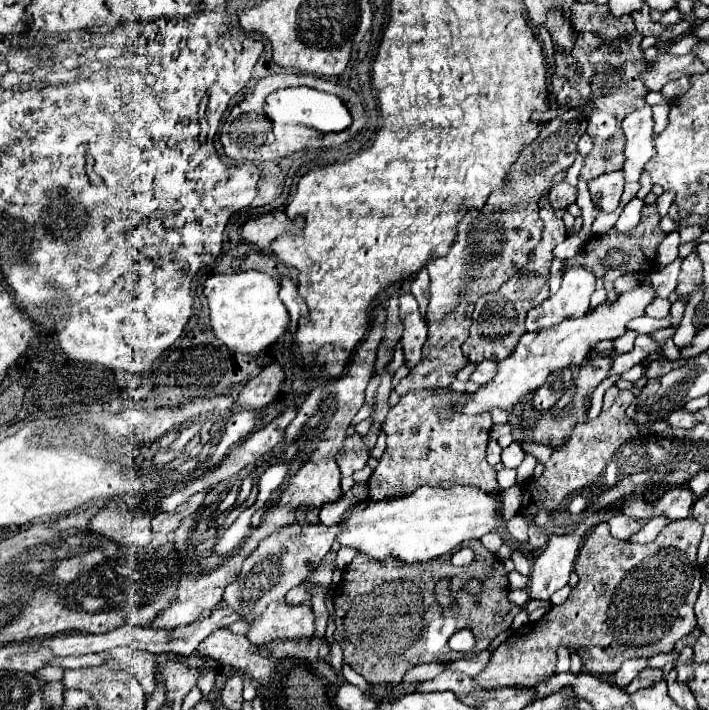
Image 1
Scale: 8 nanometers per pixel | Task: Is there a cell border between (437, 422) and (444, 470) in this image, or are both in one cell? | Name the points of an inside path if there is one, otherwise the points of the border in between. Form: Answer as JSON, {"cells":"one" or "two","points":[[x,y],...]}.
{"cells":"one","points":[[454,444]]}

